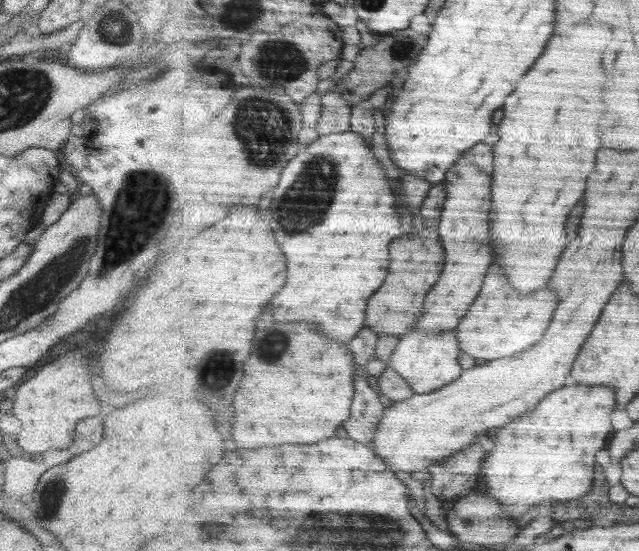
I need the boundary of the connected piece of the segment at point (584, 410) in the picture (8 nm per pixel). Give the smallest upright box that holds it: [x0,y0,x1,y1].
[476,384,619,519]

